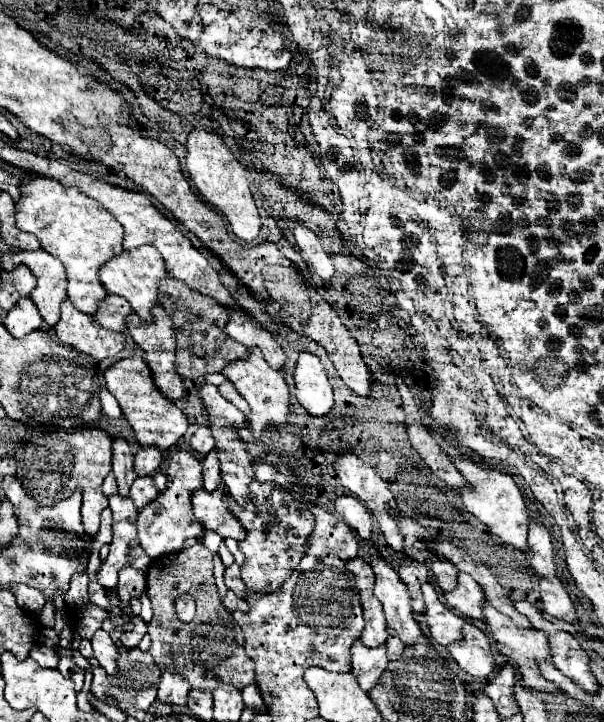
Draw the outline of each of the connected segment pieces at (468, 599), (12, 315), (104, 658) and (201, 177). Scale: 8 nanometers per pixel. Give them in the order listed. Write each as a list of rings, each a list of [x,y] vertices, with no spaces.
[[[458,573],[458,587],[452,593],[444,593],[450,607],[470,619],[482,619],[482,605],[486,603],[480,585],[466,573]]]
[[[20,299],[12,311],[8,311],[6,319],[4,319],[6,329],[14,335],[14,337],[24,337],[30,331],[40,329],[42,319],[38,313],[38,307],[30,301],[30,299]]]
[[[96,631],[96,635],[92,637],[92,649],[94,649],[94,657],[98,659],[102,669],[108,675],[116,675],[116,671],[118,671],[118,665],[116,665],[118,647],[114,645],[114,641],[110,639],[110,635],[106,631]]]
[[[192,131],[188,135],[186,147],[186,171],[190,173],[190,179],[194,181],[198,193],[228,219],[236,237],[240,237],[242,241],[256,239],[256,235],[260,233],[260,213],[244,177],[244,167],[236,161],[234,153],[216,133],[206,131]]]

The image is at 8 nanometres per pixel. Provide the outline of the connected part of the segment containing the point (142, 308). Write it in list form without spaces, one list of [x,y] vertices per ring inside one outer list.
[[[152,245],[124,251],[100,267],[100,281],[108,289],[108,293],[124,297],[142,319],[152,319],[152,307],[158,305],[158,283],[166,275],[168,271],[164,267],[164,259]]]

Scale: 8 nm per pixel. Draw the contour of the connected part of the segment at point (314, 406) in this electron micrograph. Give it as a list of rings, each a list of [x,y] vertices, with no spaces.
[[[300,353],[294,383],[296,399],[310,415],[328,415],[334,409],[334,391],[316,355]]]

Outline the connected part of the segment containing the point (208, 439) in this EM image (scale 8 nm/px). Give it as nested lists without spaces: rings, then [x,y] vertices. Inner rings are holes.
[[[202,425],[190,439],[190,447],[200,455],[206,457],[212,449],[214,449],[214,439],[212,439],[212,431],[208,425]]]

